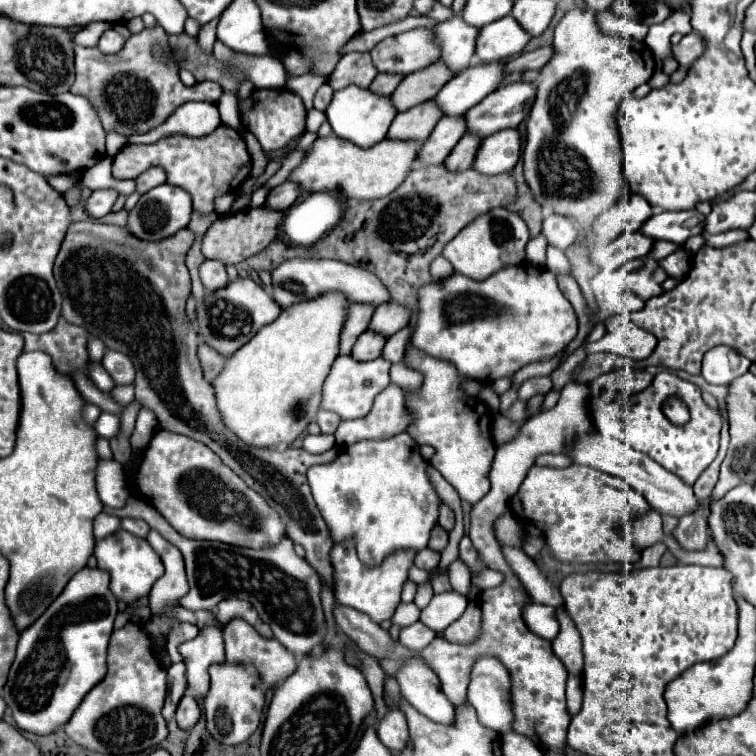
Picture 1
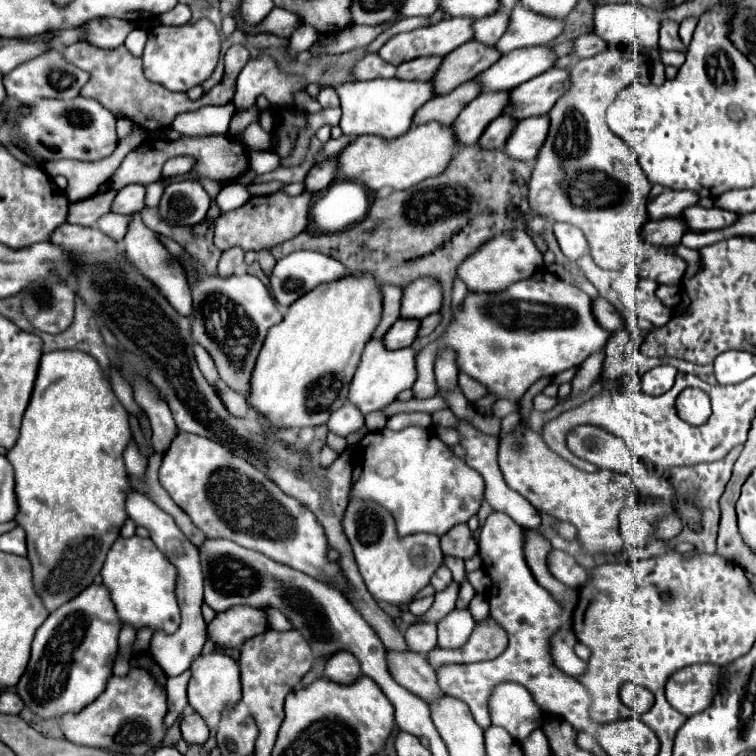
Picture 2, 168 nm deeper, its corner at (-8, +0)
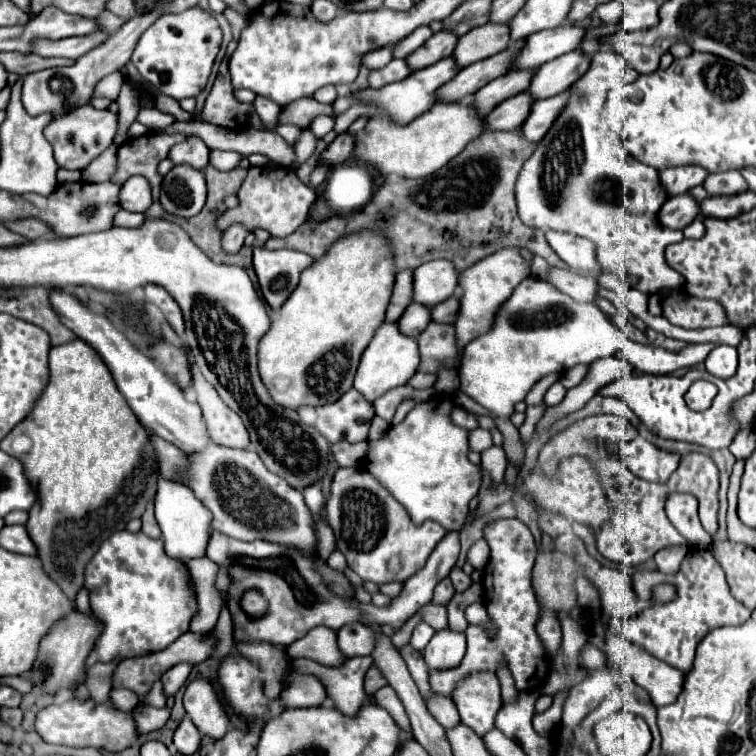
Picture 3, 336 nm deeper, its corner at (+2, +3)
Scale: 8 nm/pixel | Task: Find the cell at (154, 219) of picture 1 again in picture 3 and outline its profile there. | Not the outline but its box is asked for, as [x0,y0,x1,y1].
[160,164,206,218]

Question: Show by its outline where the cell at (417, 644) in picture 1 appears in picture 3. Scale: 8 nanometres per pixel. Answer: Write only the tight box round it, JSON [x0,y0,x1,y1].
[410,624,434,652]

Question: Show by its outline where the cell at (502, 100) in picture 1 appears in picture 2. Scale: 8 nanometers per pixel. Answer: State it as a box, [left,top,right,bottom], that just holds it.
[504,67,568,119]

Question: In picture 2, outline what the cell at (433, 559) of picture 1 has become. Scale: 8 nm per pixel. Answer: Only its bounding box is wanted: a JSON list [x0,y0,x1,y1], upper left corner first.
[432,567,452,593]

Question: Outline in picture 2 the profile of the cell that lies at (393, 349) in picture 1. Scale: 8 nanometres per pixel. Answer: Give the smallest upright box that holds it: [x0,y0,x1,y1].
[418,313,442,337]

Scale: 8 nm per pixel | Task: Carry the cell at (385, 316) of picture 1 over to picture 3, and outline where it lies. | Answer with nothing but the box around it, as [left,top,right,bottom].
[412,260,458,306]

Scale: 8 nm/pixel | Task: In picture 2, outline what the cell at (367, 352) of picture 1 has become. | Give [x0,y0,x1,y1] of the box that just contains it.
[384,319,420,349]

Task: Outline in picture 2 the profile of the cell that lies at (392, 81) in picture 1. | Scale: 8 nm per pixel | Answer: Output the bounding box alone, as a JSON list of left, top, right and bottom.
[398,57,444,81]

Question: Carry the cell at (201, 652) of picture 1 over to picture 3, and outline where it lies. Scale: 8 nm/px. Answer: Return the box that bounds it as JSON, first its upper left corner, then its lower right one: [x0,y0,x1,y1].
[184,676,228,738]

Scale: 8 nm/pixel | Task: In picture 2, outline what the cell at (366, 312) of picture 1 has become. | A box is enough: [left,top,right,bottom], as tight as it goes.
[374,285,404,339]

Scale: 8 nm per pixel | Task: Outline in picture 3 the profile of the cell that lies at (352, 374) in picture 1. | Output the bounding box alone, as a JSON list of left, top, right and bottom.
[354,324,420,402]

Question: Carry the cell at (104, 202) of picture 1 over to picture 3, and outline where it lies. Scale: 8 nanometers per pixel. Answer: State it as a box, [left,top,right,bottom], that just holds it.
[118,176,152,212]

